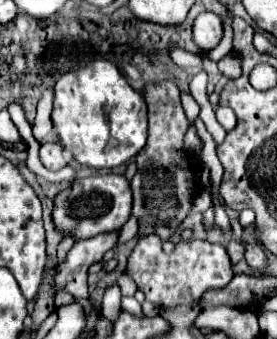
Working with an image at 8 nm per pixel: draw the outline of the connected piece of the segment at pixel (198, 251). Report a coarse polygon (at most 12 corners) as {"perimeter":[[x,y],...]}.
{"perimeter":[[152,234],[126,276],[162,308],[194,304],[226,286],[226,250],[194,238],[172,254]]}

